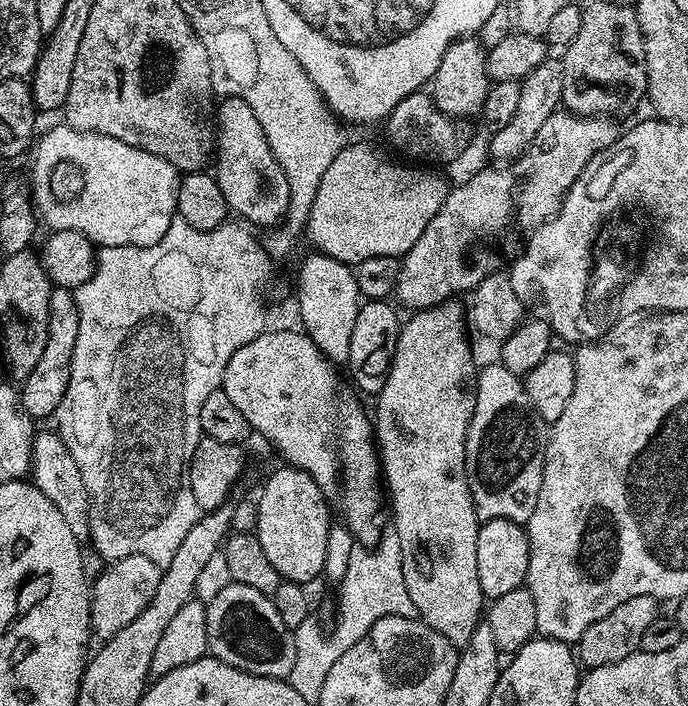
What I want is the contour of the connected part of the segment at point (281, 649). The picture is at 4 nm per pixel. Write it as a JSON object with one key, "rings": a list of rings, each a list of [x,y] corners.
{"rings":[[[228,582],[225,588],[217,590],[216,597],[206,604],[206,634],[208,652],[238,670],[275,680],[287,678],[290,670],[294,670],[296,638],[293,629],[282,622],[272,597],[250,586]]]}

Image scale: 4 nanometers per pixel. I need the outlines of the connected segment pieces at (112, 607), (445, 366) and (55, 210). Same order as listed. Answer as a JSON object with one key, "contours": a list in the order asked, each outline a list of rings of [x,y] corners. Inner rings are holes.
{"contours":[[[[127,556],[121,560],[113,560],[107,565],[108,568],[100,577],[95,577],[94,583],[90,588],[92,597],[92,627],[97,641],[103,642],[108,640],[122,626],[134,622],[142,610],[154,598],[160,582],[161,565],[150,562],[150,558],[141,556]]],[[[455,299],[445,300],[442,304],[436,304],[432,308],[419,309],[409,320],[405,319],[400,325],[396,353],[392,359],[392,368],[384,379],[384,389],[375,397],[376,416],[374,412],[374,439],[378,445],[378,455],[382,461],[382,476],[386,481],[386,494],[392,498],[392,516],[396,519],[394,531],[400,540],[400,548],[404,552],[402,558],[402,574],[406,582],[406,594],[410,594],[410,602],[414,602],[419,619],[429,624],[442,638],[446,638],[459,650],[470,642],[470,636],[474,634],[476,627],[482,622],[486,612],[486,597],[482,586],[478,582],[478,530],[481,521],[476,514],[476,507],[470,494],[468,485],[468,459],[466,458],[466,438],[468,437],[468,423],[472,417],[472,405],[474,396],[471,391],[464,392],[464,383],[473,375],[472,372],[472,348],[468,345],[468,332],[470,324],[466,319],[466,308]]],[[[61,126],[50,129],[42,136],[30,149],[30,183],[32,203],[43,227],[45,224],[45,229],[53,232],[78,230],[78,234],[100,248],[145,248],[154,246],[162,239],[177,215],[176,189],[180,187],[181,177],[173,164],[166,162],[166,158],[158,158],[158,154],[150,154],[146,150],[130,146],[125,140],[103,136],[97,132],[80,132],[77,128]]]]}

